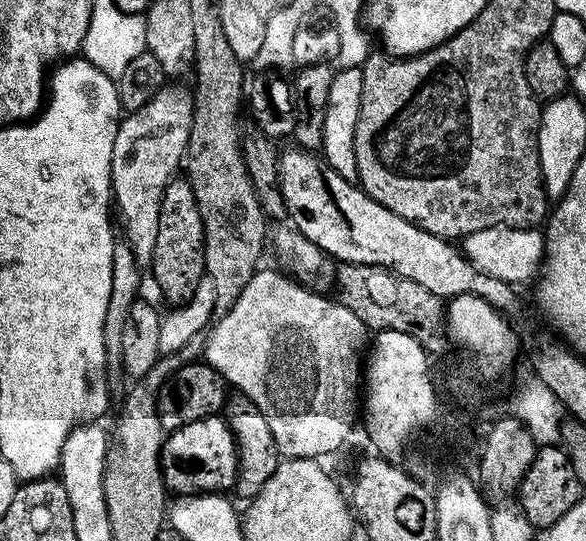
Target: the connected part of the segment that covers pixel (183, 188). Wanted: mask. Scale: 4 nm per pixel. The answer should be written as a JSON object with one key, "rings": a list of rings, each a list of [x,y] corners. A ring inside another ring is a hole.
{"rings":[[[176,177],[164,189],[164,197],[160,201],[160,221],[156,225],[156,245],[152,257],[148,260],[148,271],[154,274],[154,283],[158,291],[167,299],[170,305],[183,305],[189,302],[197,285],[206,273],[204,261],[204,225],[200,217],[200,209],[196,205],[196,193],[192,189],[190,180]]]}

